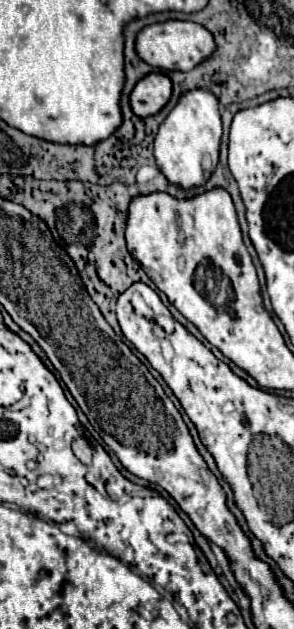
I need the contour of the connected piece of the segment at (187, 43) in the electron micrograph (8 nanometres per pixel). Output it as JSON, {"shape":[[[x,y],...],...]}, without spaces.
{"shape":[[[167,20],[167,22],[157,22],[153,26],[147,26],[139,32],[137,42],[135,42],[137,54],[151,66],[161,68],[161,70],[179,70],[179,72],[189,72],[193,66],[201,64],[213,50],[217,50],[217,44],[213,42],[213,34],[205,30],[201,24],[195,22],[181,22],[181,20]]]}

